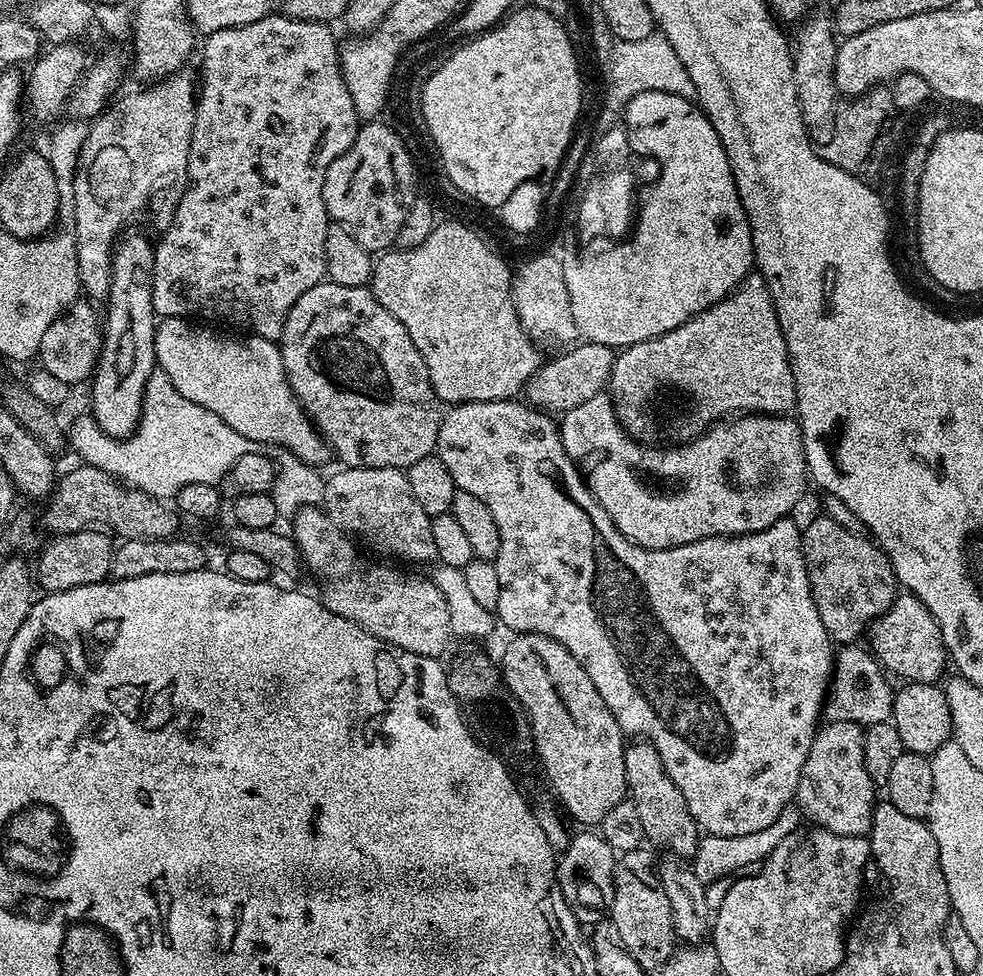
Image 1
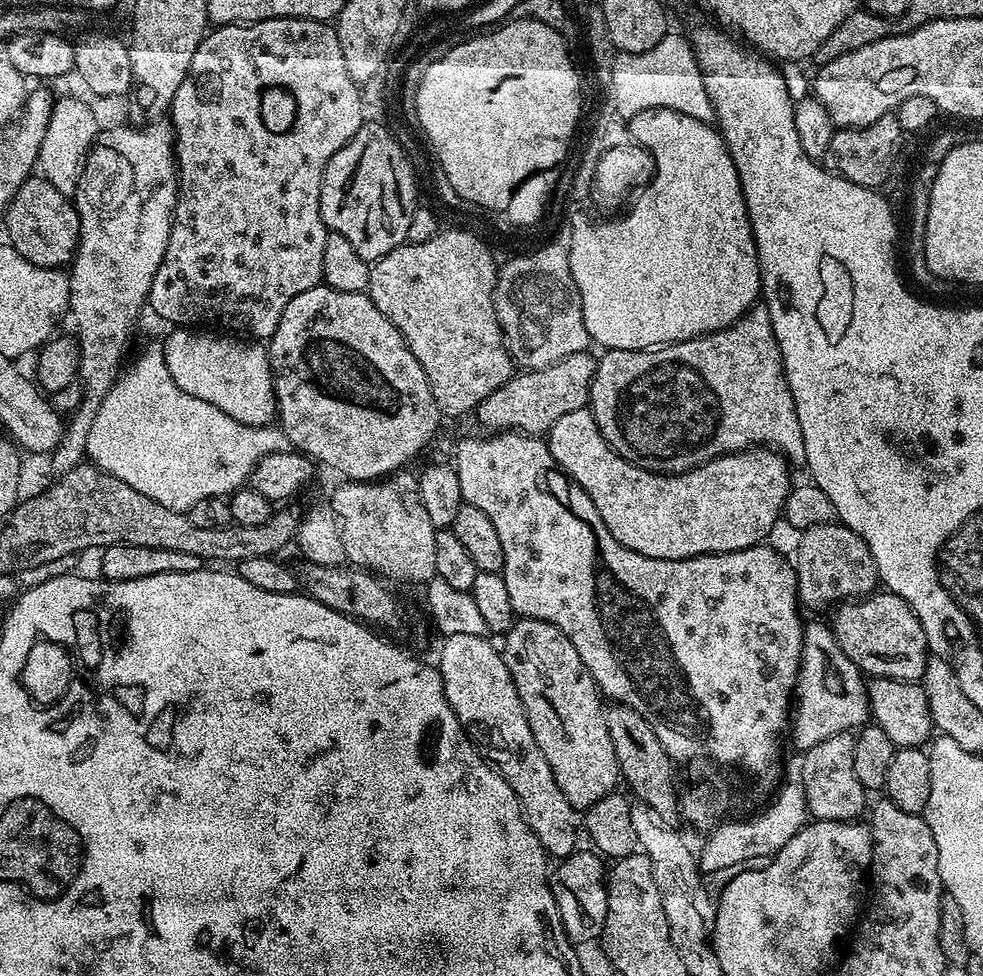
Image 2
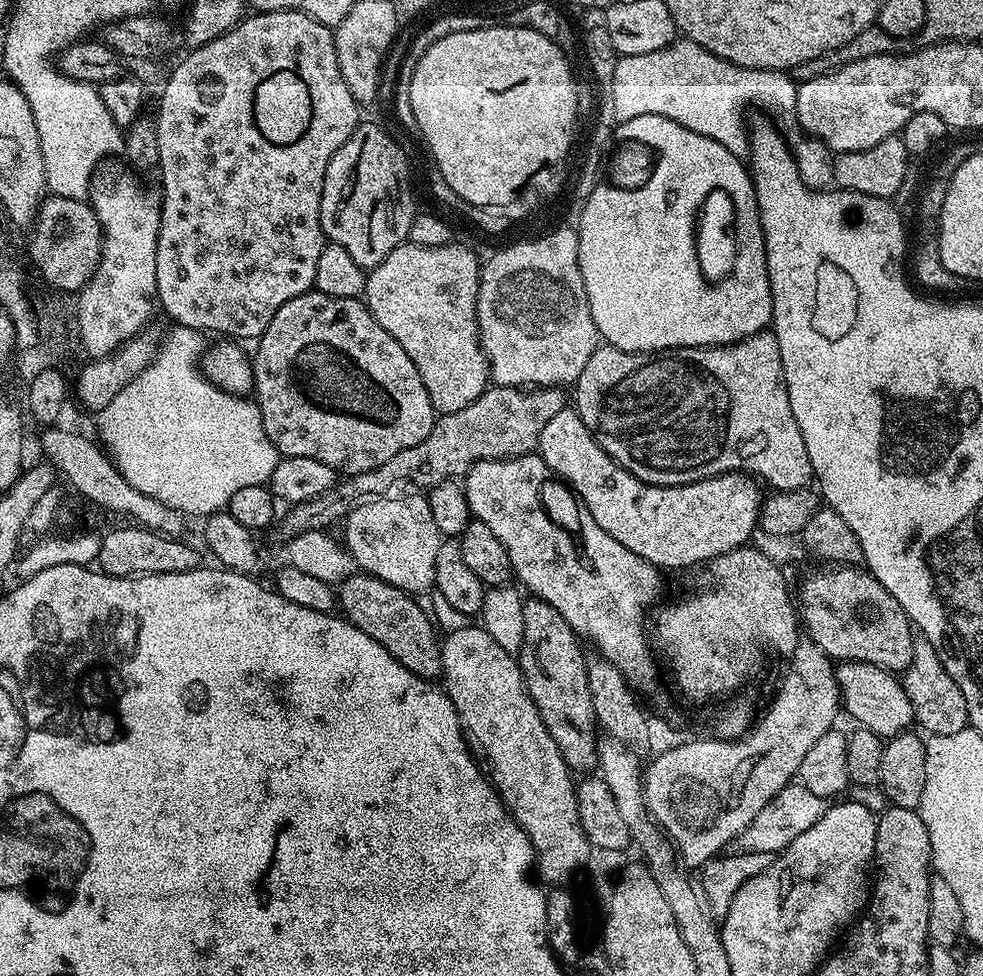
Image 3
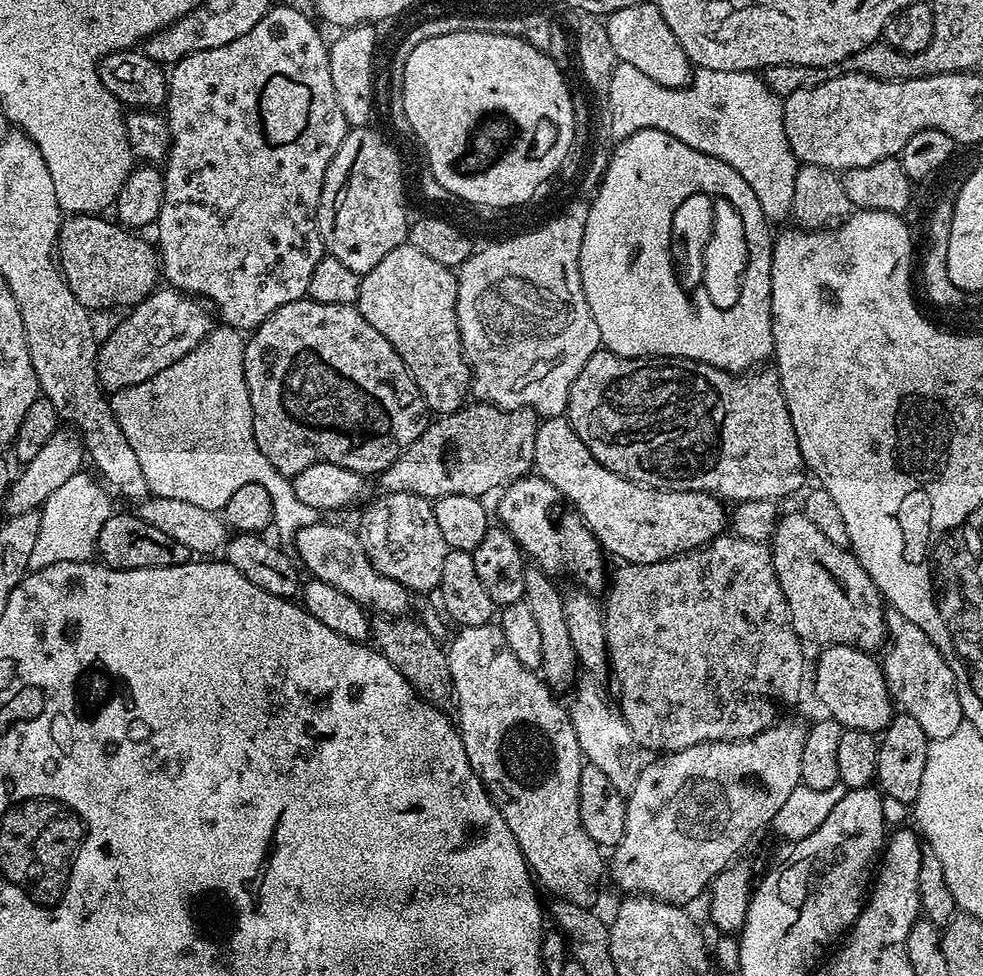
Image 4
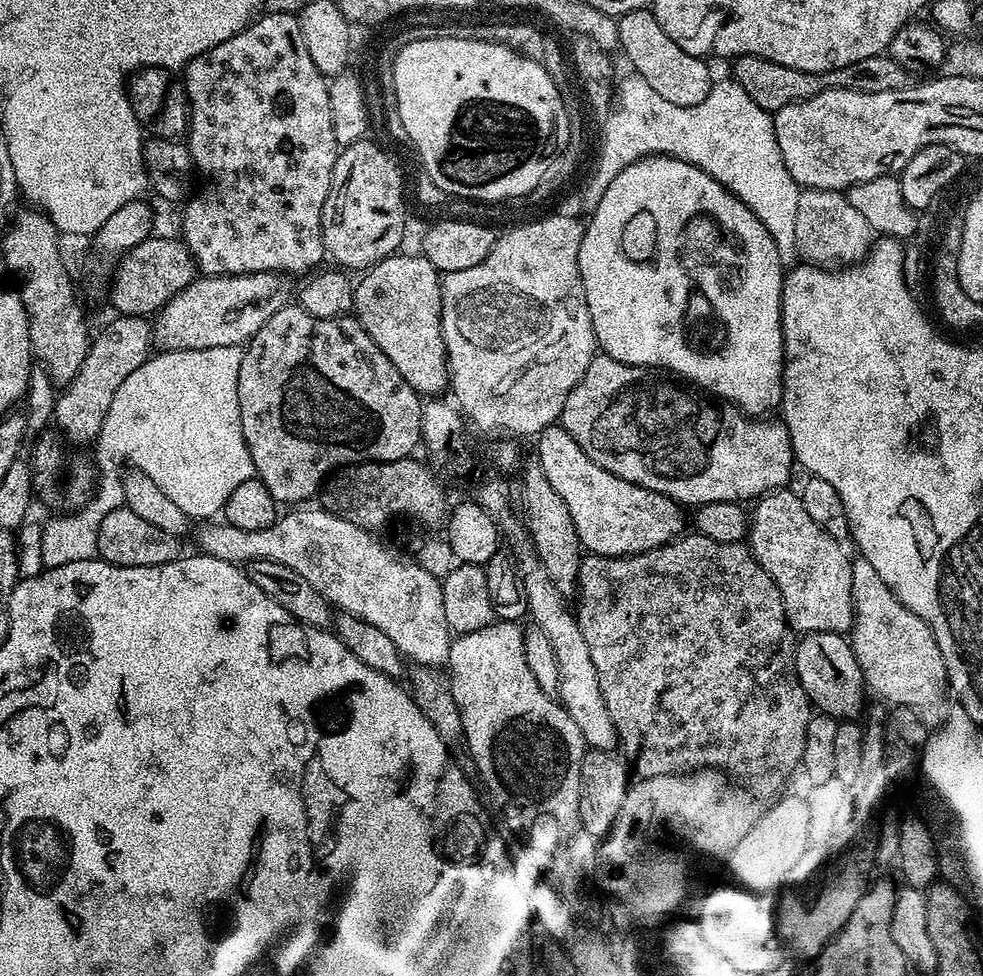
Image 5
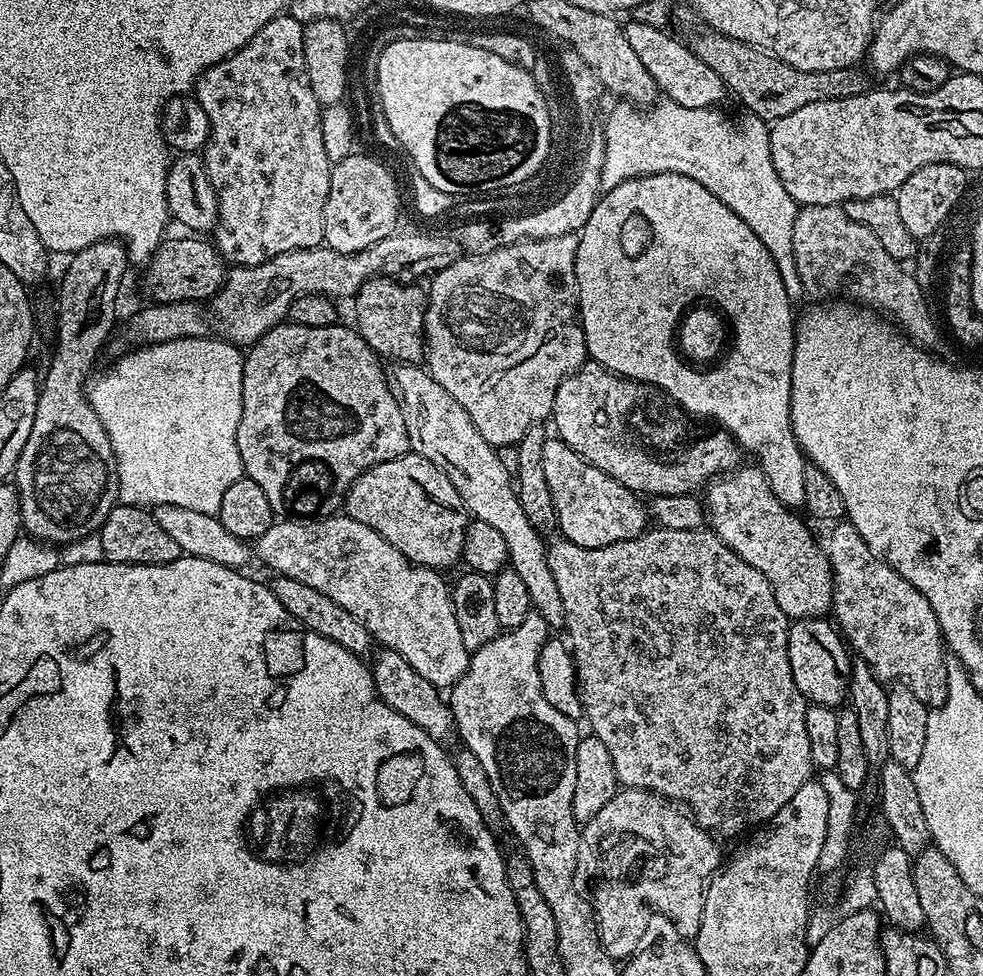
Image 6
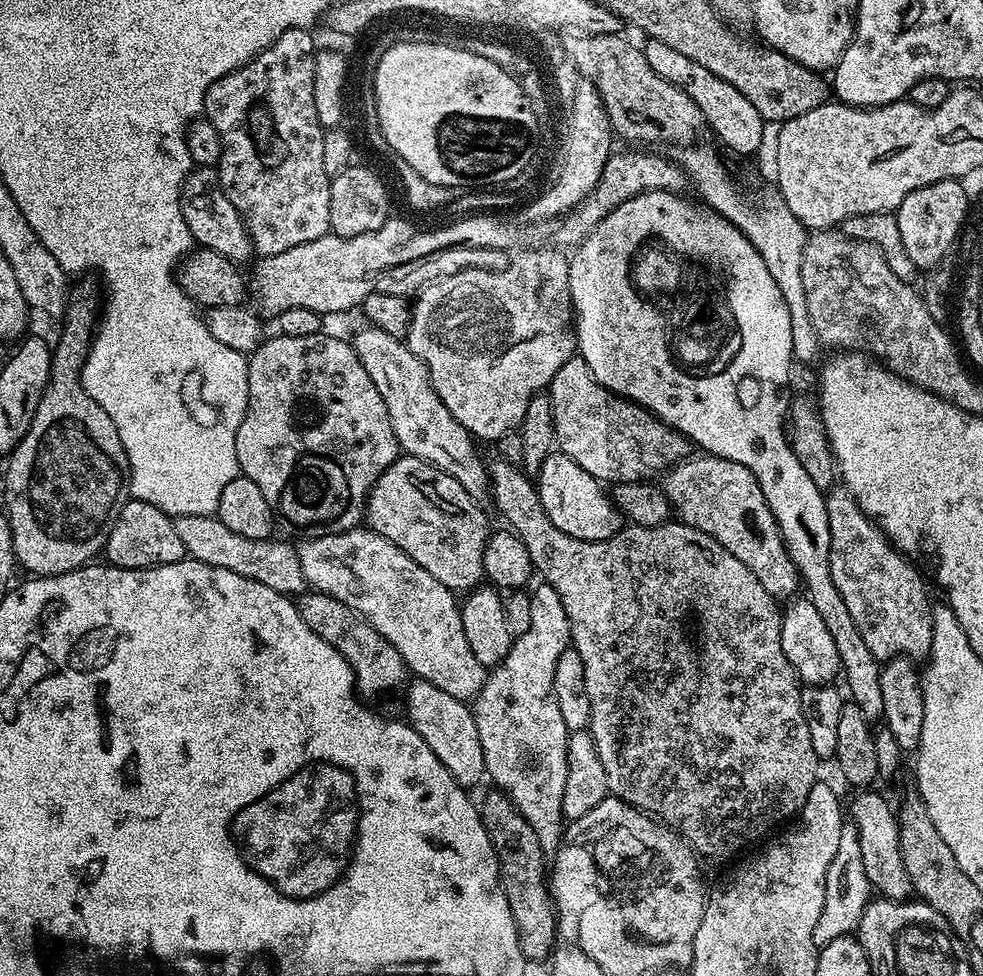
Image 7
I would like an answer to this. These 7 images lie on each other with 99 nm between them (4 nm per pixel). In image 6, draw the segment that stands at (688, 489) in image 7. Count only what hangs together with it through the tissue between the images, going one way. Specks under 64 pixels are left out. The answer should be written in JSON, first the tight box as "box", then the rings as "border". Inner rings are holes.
{"box":[702,466,832,620],"border":[[[737,466],[707,485],[702,500],[706,505],[706,520],[711,531],[722,542],[726,542],[726,546],[730,546],[730,550],[734,550],[742,562],[750,562],[750,566],[754,566],[754,570],[758,570],[758,574],[770,582],[770,590],[774,590],[778,606],[782,606],[788,617],[792,620],[823,617],[824,611],[827,613],[832,606],[832,567],[827,551],[821,545],[820,548],[816,545],[811,530],[804,525],[805,517],[800,517],[793,509],[778,502],[774,490],[770,490],[766,482],[764,471],[758,466],[744,467]]]}

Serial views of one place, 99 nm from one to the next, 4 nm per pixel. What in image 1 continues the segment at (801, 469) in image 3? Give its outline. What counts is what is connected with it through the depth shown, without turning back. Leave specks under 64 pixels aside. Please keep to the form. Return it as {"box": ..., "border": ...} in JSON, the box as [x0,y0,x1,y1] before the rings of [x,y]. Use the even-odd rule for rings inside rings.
{"box":[607,271,796,446],"border":[[[759,271],[749,272],[739,286],[726,298],[722,298],[714,306],[706,311],[699,312],[694,318],[690,318],[682,326],[670,330],[661,336],[650,338],[646,342],[630,344],[617,355],[616,362],[612,367],[612,377],[608,380],[607,391],[612,397],[612,405],[616,411],[618,422],[623,426],[631,439],[645,446],[679,446],[701,436],[707,428],[723,421],[725,418],[735,417],[737,414],[763,414],[765,416],[783,416],[791,413],[796,406],[796,387],[794,386],[794,374],[792,373],[792,360],[788,357],[786,338],[782,334],[782,326],[776,317],[776,303],[772,301],[770,290],[766,286],[764,277]]]}

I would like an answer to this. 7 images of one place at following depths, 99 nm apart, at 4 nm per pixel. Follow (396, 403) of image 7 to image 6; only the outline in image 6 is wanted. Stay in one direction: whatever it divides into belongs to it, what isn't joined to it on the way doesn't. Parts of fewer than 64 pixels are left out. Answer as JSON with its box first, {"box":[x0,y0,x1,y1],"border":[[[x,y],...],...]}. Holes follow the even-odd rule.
{"box":[394,363,563,626],"border":[[[397,363],[395,368],[394,388],[398,393],[400,412],[406,422],[409,449],[426,458],[426,462],[434,462],[434,466],[438,466],[438,470],[442,470],[442,474],[446,474],[446,478],[454,482],[454,490],[458,490],[462,502],[475,519],[486,522],[494,526],[494,530],[501,532],[508,547],[508,563],[518,574],[522,574],[522,582],[526,582],[533,609],[539,612],[542,618],[546,618],[549,626],[563,625],[562,597],[558,595],[558,582],[554,582],[554,574],[550,574],[545,537],[537,532],[534,526],[530,526],[525,512],[522,511],[522,502],[518,502],[516,497],[513,477],[506,474],[505,467],[498,460],[496,448],[490,442],[486,442],[482,434],[478,434],[478,426],[470,422],[470,414],[466,414],[466,410],[462,410],[462,406],[458,406],[454,398],[450,398],[445,388],[438,386],[438,382],[428,373],[427,367]]]}

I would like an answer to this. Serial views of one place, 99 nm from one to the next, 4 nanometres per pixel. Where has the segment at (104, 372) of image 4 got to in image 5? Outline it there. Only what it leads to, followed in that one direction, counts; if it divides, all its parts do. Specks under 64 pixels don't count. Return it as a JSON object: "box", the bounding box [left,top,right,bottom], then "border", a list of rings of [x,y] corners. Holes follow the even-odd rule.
{"box":[151,272,289,352],"border":[[[247,272],[245,276],[206,276],[201,275],[193,280],[186,290],[174,294],[166,306],[162,306],[155,313],[151,321],[152,343],[160,352],[181,352],[182,350],[206,350],[218,346],[247,345],[258,330],[278,310],[282,310],[289,303],[288,284],[283,275],[278,272]]]}

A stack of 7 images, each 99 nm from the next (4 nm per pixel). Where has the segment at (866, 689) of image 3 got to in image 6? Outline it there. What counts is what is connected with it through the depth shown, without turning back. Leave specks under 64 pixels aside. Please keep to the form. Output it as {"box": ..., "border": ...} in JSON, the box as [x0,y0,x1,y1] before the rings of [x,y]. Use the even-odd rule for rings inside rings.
{"box":[788,618,854,708],"border":[[[824,618],[792,620],[788,626],[788,653],[794,682],[805,700],[827,708],[836,708],[847,701],[848,679],[854,660],[841,633],[826,621]]]}

